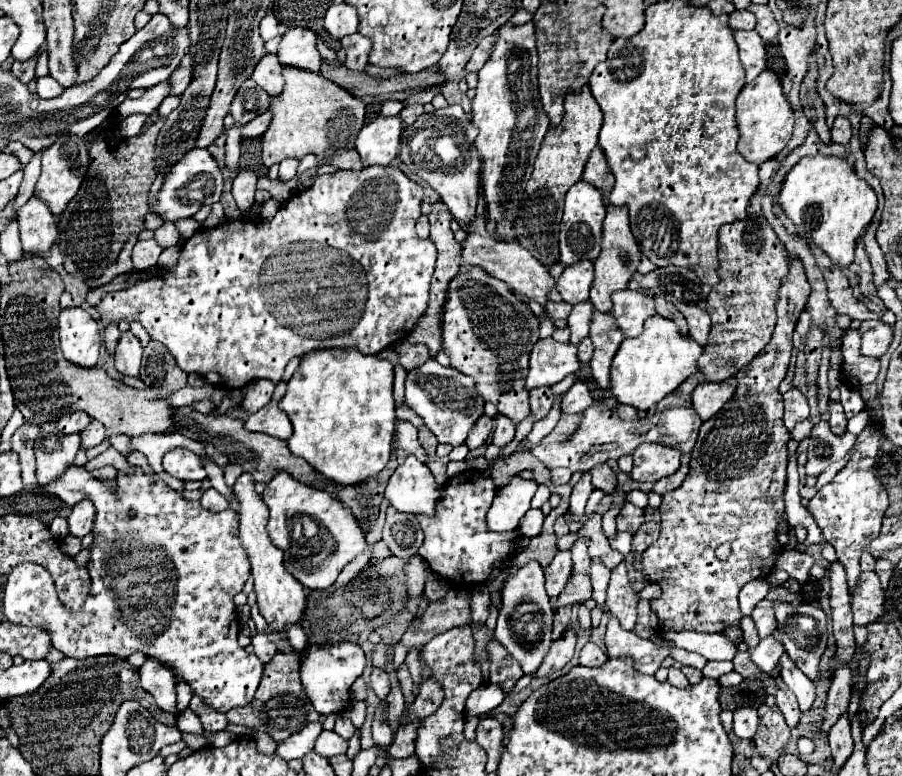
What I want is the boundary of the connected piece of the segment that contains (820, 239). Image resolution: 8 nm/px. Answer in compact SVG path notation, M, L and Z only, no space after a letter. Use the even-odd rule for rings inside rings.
M814 155L802 157L802 161L798 161L786 175L780 189L780 207L794 221L796 233L802 239L812 241L826 251L834 265L848 267L854 259L856 239L872 221L878 199L874 189L866 183L866 179L856 175L854 167L846 159Z

